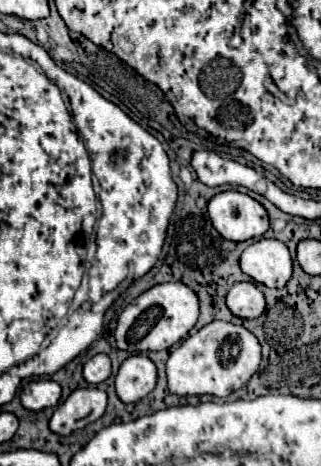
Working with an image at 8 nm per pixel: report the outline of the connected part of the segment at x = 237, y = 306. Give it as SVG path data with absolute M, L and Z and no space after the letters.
M250 282L234 284L226 296L226 304L234 316L244 320L258 318L266 308L264 294Z

